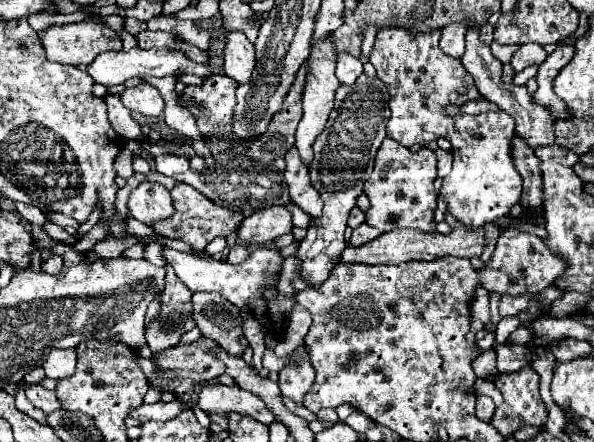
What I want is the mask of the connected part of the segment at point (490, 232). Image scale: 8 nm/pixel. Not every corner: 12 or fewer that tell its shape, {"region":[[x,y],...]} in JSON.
{"region":[[492,222],[486,223],[487,245],[480,258],[487,264],[495,250],[500,231]]}

